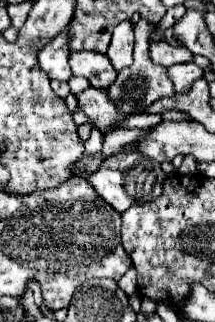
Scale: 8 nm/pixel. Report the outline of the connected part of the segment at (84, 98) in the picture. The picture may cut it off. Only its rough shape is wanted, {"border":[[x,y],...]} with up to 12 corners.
{"border":[[107,91],[75,95],[79,109],[101,129],[125,119]]}

